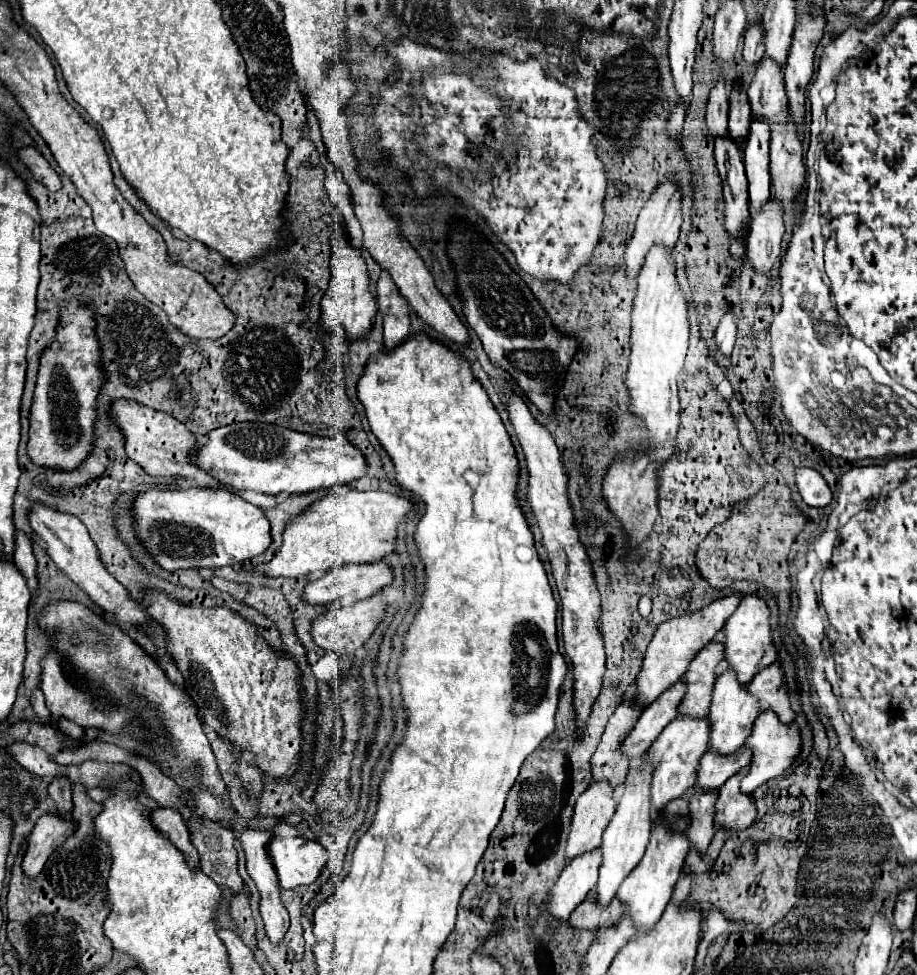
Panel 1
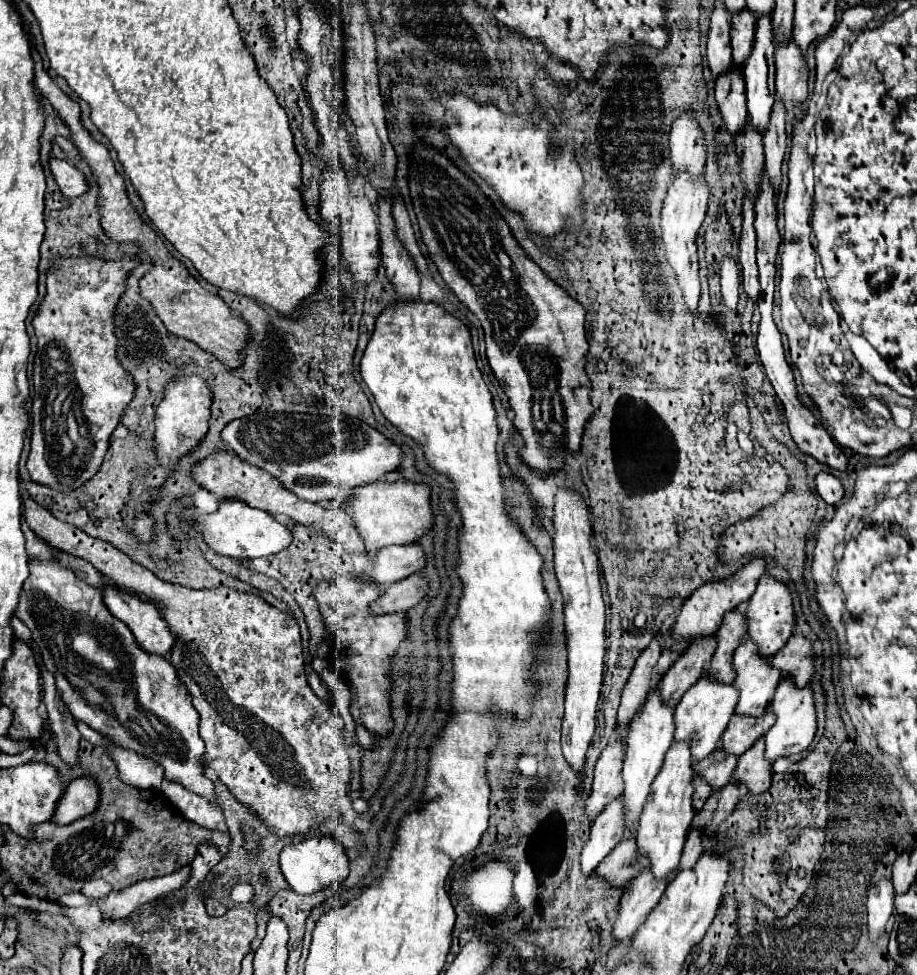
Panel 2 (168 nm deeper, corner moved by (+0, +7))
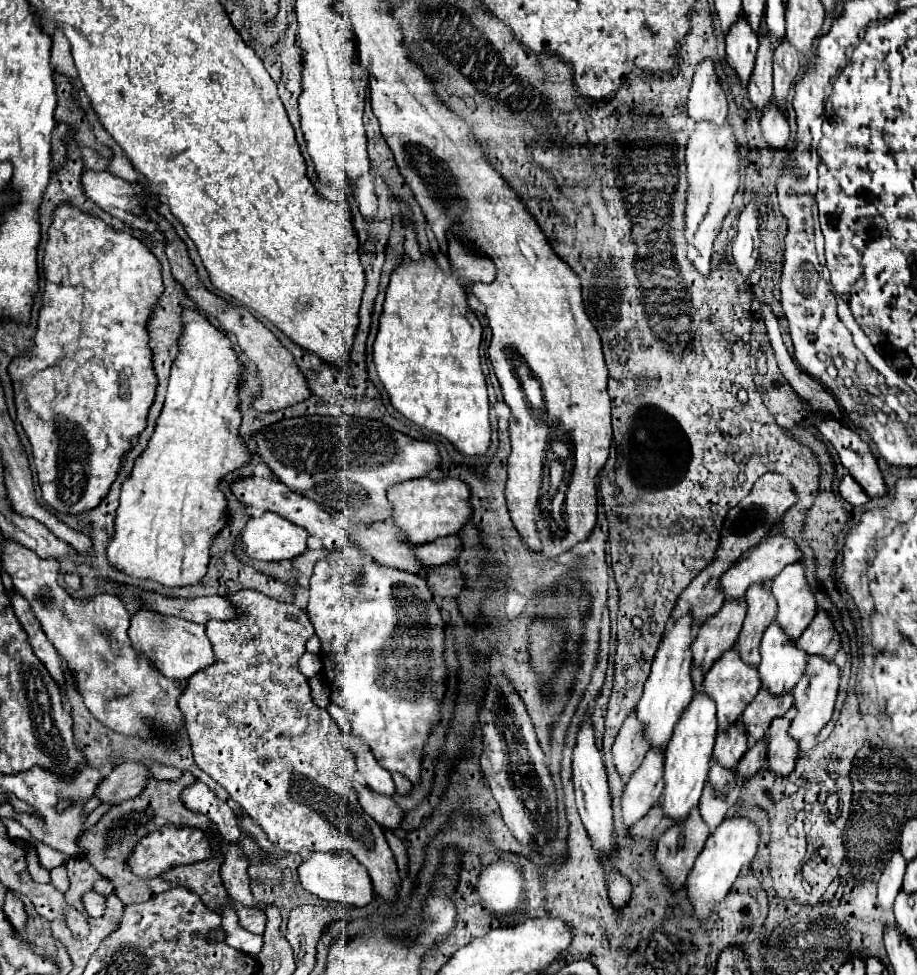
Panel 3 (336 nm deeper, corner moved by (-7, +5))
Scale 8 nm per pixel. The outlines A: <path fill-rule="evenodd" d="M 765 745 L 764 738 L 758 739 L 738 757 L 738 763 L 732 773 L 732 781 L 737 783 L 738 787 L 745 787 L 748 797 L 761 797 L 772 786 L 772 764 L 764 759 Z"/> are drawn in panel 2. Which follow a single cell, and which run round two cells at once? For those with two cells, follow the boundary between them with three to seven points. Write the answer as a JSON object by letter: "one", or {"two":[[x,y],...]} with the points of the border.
{"A":"one"}

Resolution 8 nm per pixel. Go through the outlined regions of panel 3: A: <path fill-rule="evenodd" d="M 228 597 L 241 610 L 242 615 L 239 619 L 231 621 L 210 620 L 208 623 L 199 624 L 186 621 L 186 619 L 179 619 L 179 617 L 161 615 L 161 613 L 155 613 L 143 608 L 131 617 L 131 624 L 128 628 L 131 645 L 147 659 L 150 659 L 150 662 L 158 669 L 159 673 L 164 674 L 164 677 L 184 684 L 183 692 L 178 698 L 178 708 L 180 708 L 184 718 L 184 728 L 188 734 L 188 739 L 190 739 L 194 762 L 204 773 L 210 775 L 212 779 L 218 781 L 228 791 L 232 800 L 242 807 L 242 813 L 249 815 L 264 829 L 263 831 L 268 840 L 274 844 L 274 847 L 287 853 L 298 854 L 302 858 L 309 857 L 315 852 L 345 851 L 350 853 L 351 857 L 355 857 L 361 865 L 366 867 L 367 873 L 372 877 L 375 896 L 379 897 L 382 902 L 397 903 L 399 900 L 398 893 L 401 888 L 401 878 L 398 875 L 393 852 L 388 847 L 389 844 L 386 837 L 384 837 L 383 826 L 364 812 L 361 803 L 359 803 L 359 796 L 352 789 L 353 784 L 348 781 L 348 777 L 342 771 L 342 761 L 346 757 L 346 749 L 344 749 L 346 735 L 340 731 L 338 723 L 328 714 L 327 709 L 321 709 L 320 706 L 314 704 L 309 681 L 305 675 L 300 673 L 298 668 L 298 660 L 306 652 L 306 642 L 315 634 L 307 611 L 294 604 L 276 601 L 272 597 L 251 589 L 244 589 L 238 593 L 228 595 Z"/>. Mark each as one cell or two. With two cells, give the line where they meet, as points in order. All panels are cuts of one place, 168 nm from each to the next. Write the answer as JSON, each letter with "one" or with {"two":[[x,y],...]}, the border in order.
{"A":{"two":[[205,623],[205,633],[213,651],[214,661],[206,668],[193,674],[183,683]]}}

